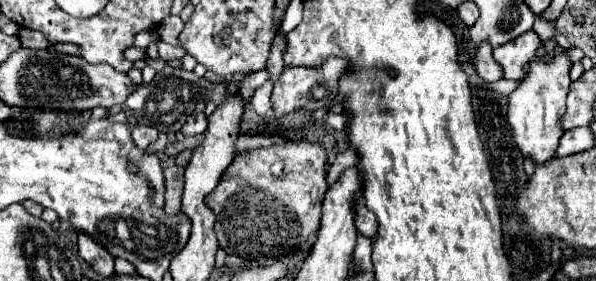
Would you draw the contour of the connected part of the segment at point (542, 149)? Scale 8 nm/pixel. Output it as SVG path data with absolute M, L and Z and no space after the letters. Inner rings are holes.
M556 52L550 62L532 60L526 64L524 80L520 86L508 96L506 120L512 128L514 142L524 158L530 158L536 166L552 160L556 156L558 142L564 134L560 118L566 112L566 94L570 88L570 72L572 60L566 52Z

